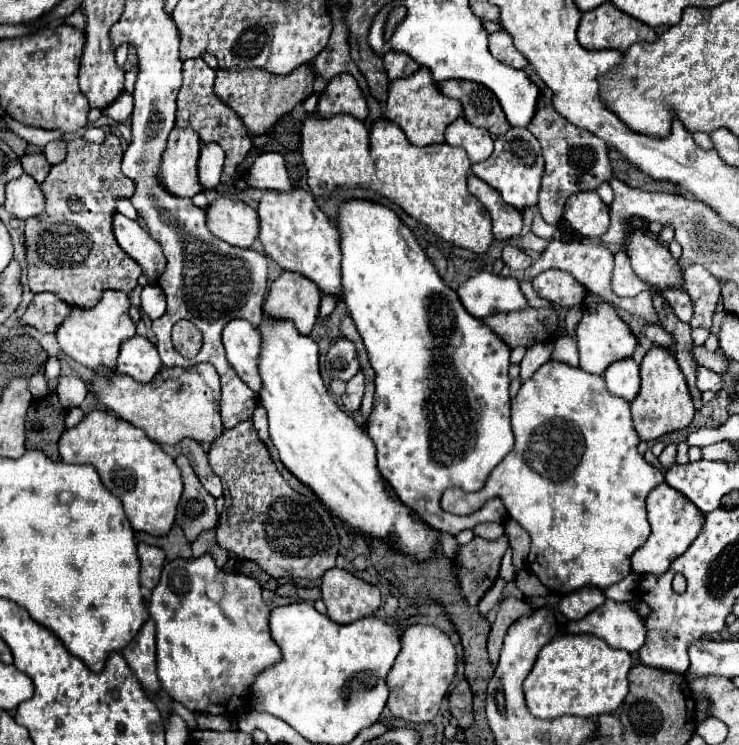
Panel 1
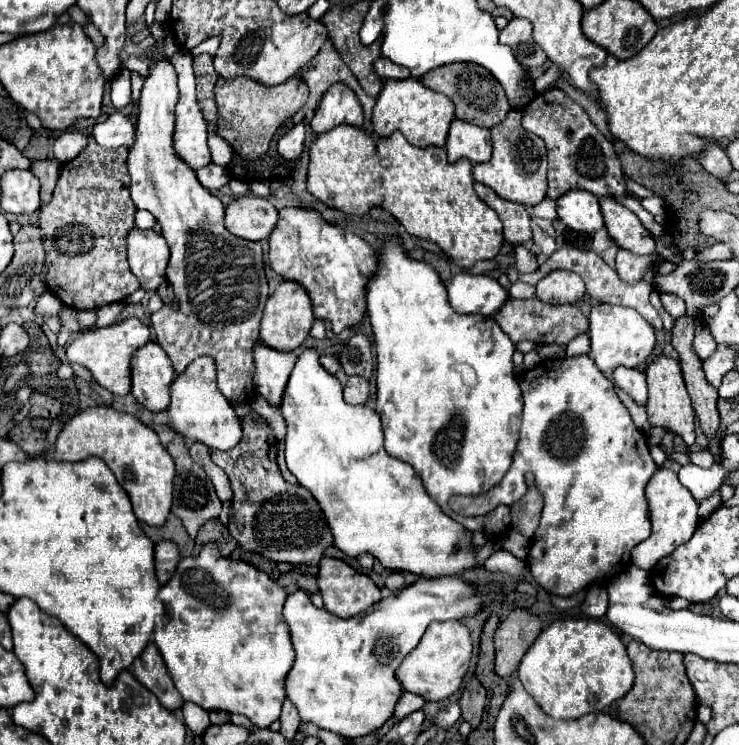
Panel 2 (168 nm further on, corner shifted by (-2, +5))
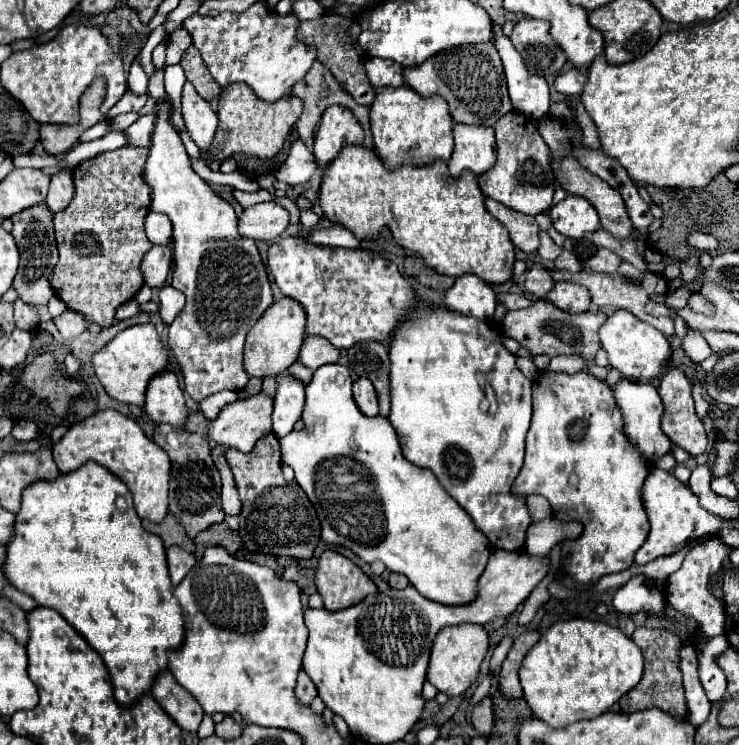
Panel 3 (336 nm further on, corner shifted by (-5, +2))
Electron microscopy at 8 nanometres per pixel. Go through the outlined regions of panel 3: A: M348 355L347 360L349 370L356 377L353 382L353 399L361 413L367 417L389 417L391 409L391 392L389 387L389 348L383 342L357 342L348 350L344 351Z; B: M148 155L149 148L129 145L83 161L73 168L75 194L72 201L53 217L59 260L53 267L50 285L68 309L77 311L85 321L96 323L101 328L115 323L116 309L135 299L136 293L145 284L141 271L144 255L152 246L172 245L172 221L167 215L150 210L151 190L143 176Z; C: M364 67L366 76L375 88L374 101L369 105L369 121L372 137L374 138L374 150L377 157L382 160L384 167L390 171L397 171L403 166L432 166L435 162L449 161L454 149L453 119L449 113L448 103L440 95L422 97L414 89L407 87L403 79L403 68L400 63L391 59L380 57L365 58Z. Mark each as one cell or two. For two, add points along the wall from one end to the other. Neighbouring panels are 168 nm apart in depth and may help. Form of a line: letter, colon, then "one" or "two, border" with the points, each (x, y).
A: two, border (356, 377), (363, 376), (371, 382), (375, 390), (379, 414)
B: two, border (150, 211), (144, 219), (144, 231), (147, 239), (153, 245)
C: two, border (405, 84), (399, 86), (386, 85), (376, 89)

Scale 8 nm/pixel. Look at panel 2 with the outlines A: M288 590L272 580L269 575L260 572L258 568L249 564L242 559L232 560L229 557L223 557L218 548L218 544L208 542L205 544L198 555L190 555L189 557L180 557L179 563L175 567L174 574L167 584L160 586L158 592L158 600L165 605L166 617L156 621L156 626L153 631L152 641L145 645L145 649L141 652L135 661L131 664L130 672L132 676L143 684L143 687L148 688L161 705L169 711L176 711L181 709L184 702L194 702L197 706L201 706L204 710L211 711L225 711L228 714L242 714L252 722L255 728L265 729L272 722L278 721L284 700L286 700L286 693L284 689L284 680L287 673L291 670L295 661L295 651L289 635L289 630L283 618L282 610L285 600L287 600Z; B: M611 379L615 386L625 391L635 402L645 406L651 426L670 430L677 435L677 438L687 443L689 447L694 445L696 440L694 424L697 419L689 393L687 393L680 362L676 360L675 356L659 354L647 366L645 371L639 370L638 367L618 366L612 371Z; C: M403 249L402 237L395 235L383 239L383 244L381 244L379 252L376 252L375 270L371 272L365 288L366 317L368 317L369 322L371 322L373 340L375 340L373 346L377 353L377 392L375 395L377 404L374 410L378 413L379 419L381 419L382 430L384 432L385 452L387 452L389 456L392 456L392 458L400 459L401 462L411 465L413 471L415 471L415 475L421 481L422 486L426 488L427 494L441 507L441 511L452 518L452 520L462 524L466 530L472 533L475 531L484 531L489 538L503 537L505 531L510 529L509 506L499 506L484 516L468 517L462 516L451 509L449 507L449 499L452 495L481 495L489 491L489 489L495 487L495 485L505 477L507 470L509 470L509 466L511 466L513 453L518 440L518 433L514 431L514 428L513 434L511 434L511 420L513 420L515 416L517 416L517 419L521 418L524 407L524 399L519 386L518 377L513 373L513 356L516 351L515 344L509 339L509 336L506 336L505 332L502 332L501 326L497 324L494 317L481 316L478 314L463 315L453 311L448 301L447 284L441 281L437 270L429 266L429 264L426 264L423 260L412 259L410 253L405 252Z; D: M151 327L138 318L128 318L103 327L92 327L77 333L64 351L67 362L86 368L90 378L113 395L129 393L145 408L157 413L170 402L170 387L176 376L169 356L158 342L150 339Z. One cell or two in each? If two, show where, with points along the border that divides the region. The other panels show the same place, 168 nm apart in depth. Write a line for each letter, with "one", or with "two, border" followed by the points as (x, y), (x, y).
A: two, border (153, 640), (174, 687), (184, 701)
B: two, border (644, 371), (647, 387), (647, 398), (644, 405)
C: one
D: two, border (150, 339), (131, 355), (129, 363), (130, 392)

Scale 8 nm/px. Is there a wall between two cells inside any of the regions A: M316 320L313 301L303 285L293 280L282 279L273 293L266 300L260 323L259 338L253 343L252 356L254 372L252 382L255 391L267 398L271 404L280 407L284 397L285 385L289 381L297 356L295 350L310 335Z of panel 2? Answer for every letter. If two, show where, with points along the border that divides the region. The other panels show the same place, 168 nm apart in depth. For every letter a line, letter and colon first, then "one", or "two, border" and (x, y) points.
A: two, border (257, 339), (276, 349), (294, 351)

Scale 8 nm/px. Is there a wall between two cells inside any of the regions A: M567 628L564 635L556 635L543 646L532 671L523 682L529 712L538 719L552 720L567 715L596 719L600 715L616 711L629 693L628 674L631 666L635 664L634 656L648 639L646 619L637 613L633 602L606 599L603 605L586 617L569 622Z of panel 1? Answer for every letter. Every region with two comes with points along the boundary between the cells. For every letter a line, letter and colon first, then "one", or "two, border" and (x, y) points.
A: two, border (567, 631), (595, 634), (610, 646), (622, 648), (634, 655)

